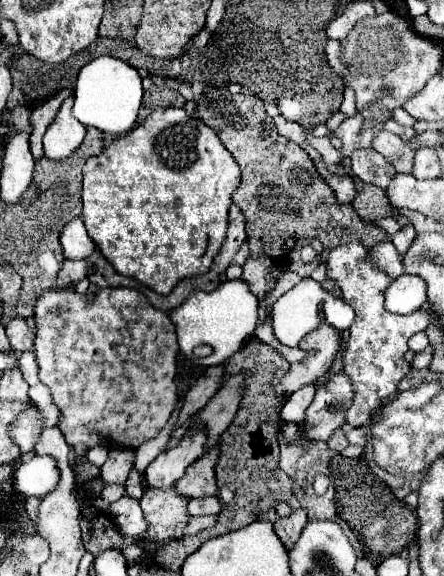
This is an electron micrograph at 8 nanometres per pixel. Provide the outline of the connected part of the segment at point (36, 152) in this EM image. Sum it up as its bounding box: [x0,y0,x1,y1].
[29,89,73,159]

